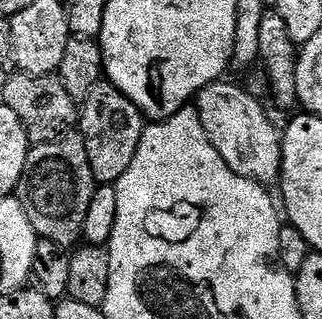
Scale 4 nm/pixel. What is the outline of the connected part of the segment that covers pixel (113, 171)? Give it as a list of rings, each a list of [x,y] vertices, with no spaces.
[[[99,81],[97,87],[89,91],[87,98],[81,102],[77,129],[85,143],[85,151],[89,151],[89,167],[93,167],[93,175],[99,185],[114,185],[121,179],[121,175],[125,175],[125,171],[129,171],[129,163],[133,163],[133,155],[137,155],[144,128],[145,118],[142,111],[110,81]]]

